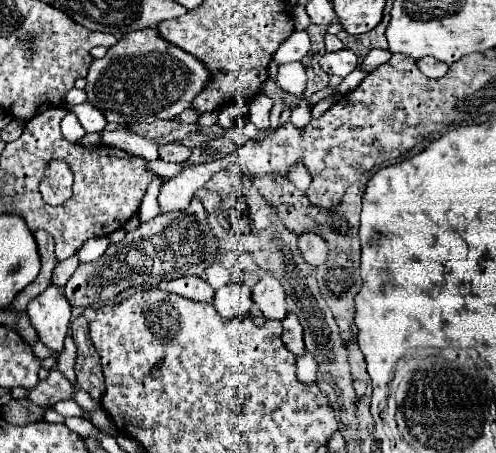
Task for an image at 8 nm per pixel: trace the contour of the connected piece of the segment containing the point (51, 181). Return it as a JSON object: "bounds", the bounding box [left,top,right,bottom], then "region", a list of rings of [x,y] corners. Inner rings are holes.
{"bounds":[41,162,71,206],"region":[[[59,162],[59,166],[49,166],[41,182],[41,196],[47,204],[59,206],[71,198],[71,170]]]}

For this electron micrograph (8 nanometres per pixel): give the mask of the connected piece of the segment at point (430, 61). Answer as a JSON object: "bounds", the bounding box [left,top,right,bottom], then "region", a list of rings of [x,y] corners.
{"bounds":[415,56,449,78],"region":[[[429,56],[419,58],[415,64],[417,64],[417,68],[419,68],[427,78],[441,78],[441,76],[445,76],[447,70],[449,70],[447,64],[439,64],[435,58],[429,58]]]}

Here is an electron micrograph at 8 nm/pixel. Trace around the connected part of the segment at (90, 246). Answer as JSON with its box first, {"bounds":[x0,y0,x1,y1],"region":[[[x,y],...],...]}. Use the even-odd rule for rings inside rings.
{"bounds":[77,238,109,264],"region":[[[93,238],[93,240],[87,240],[87,244],[83,244],[83,248],[79,248],[77,252],[77,258],[81,264],[89,264],[93,260],[97,260],[109,246],[109,238]]]}

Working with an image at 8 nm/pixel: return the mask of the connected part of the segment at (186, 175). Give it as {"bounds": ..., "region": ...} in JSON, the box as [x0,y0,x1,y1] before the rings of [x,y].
{"bounds":[159,159,218,214],"region":[[[218,159],[187,166],[181,174],[169,178],[159,192],[161,214],[183,210],[185,206],[189,206],[197,188],[202,188],[216,172],[218,172]]]}

